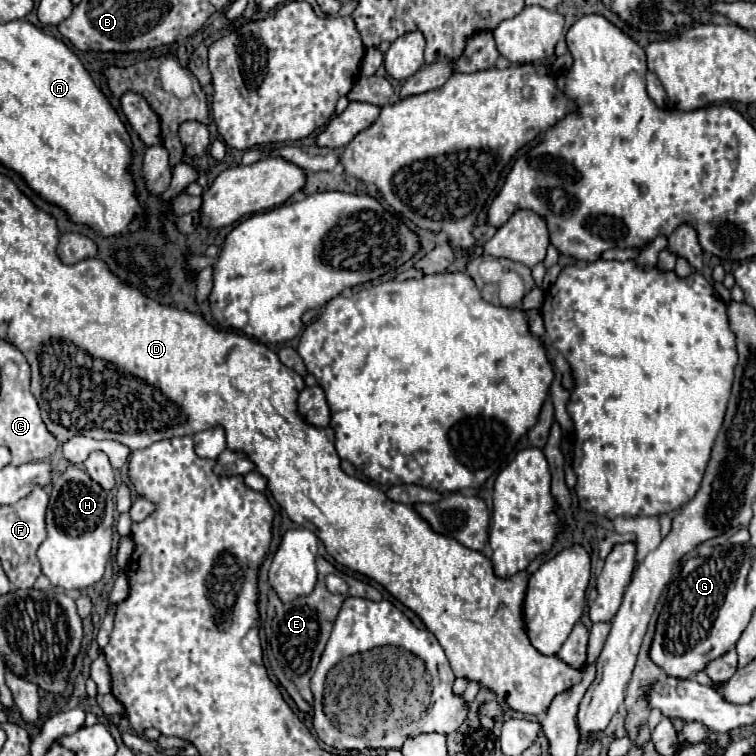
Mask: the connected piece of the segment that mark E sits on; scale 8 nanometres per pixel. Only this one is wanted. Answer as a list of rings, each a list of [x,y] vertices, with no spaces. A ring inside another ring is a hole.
[[[317,556],[317,572],[319,572],[319,580],[317,580],[317,586],[311,594],[307,596],[301,596],[301,598],[295,598],[293,602],[281,602],[277,598],[277,594],[271,590],[267,600],[269,600],[269,612],[273,612],[273,618],[269,622],[271,626],[271,638],[269,638],[269,644],[273,648],[273,654],[279,662],[279,666],[283,668],[285,676],[299,688],[299,694],[305,702],[313,704],[313,694],[311,694],[311,688],[309,688],[309,682],[315,674],[315,668],[321,660],[321,654],[325,650],[325,644],[331,636],[331,630],[333,630],[333,620],[341,608],[341,602],[345,600],[343,594],[331,594],[327,588],[325,588],[325,576],[327,574],[335,574],[337,570],[321,556]]]

